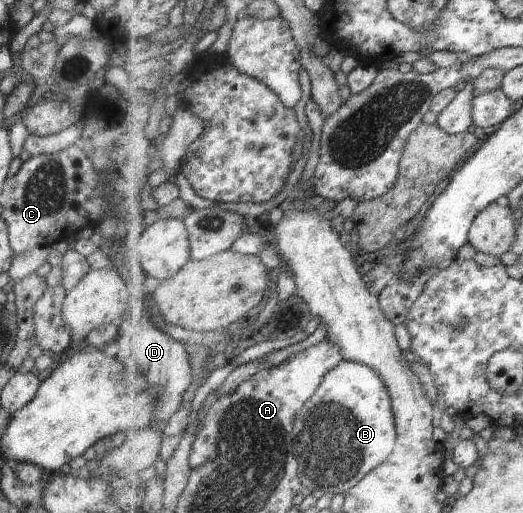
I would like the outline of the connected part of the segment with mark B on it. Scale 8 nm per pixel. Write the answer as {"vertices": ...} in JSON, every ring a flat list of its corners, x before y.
{"vertices":[[341,361,338,367,327,373,318,393,307,401,295,421,293,445,302,485,311,489,317,496,333,497,337,493,346,494,368,473,388,460,396,448,397,441,398,429,392,397,380,374,362,363]]}

